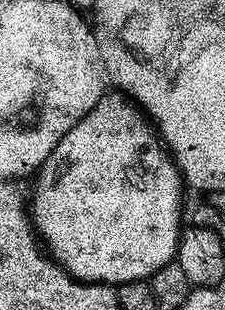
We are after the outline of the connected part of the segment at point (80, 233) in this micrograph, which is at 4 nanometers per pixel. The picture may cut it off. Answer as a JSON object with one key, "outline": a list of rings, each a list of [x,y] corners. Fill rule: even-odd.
{"outline":[[[110,100],[98,102],[98,104],[60,140],[57,144],[57,148],[53,148],[53,152],[47,157],[45,164],[38,170],[37,177],[34,179],[34,181],[36,180],[35,195],[32,193],[29,198],[29,217],[31,219],[31,225],[35,227],[36,235],[41,239],[46,253],[50,255],[53,261],[57,263],[66,274],[71,274],[80,282],[106,284],[116,288],[123,286],[126,282],[150,280],[161,268],[165,268],[165,264],[176,261],[181,231],[179,221],[185,218],[185,210],[183,214],[183,190],[185,191],[185,183],[179,171],[175,169],[172,159],[168,157],[158,145],[155,147],[154,144],[151,143],[152,131],[150,129],[148,129],[149,131],[146,130],[143,124],[144,119],[142,117],[139,119],[138,116],[130,110],[132,107],[128,105],[126,101],[123,102],[110,102]]]}

